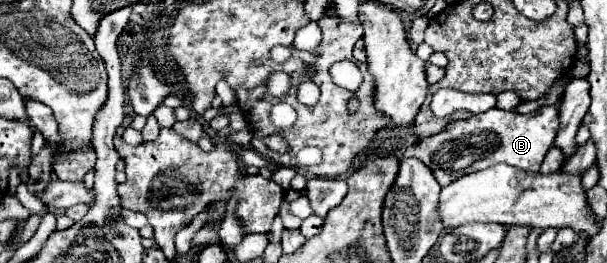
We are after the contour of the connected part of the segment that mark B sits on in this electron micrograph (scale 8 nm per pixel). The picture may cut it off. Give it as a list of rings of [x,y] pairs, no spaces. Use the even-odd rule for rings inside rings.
[[[559,102],[551,106],[543,106],[531,114],[491,108],[483,114],[471,116],[469,120],[451,122],[439,134],[419,140],[419,146],[407,148],[405,156],[415,156],[421,162],[425,162],[433,170],[441,186],[447,186],[449,182],[469,172],[485,170],[499,162],[505,162],[509,166],[527,172],[539,172],[539,166],[547,150],[553,146],[557,130],[559,130]]]

